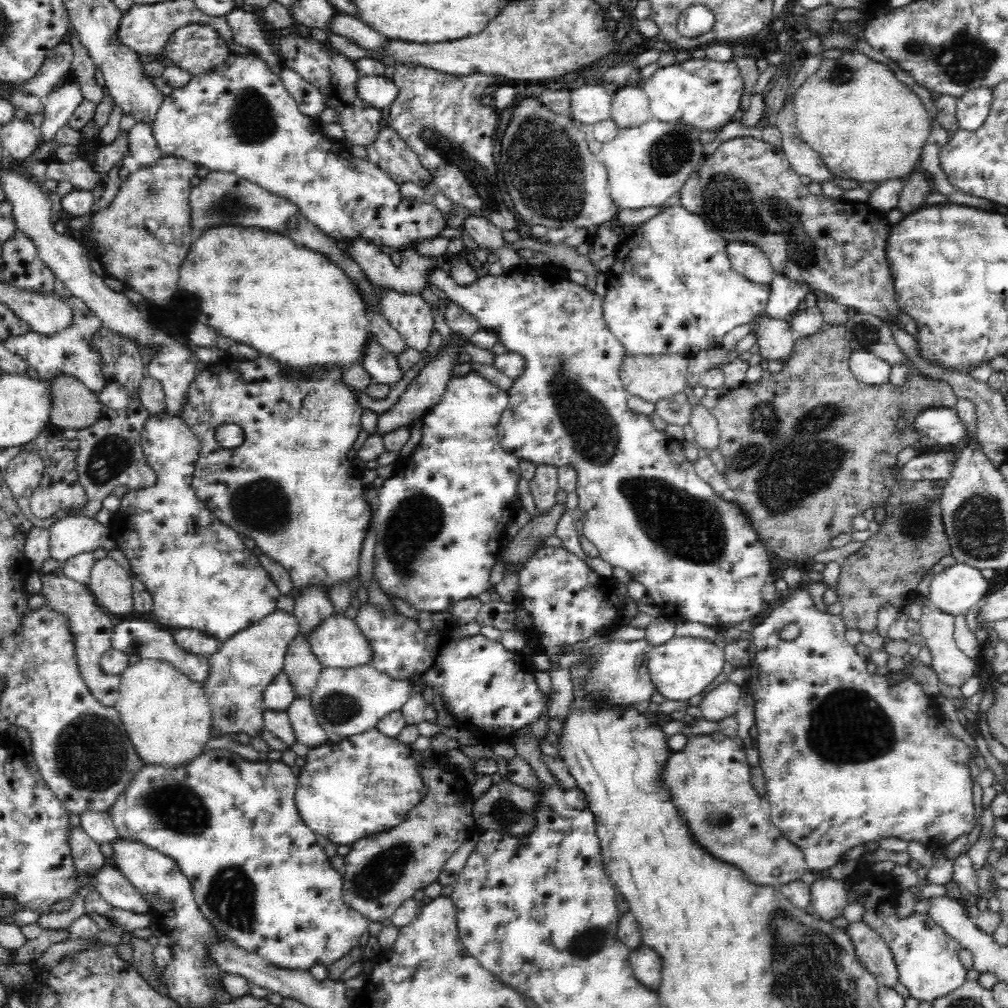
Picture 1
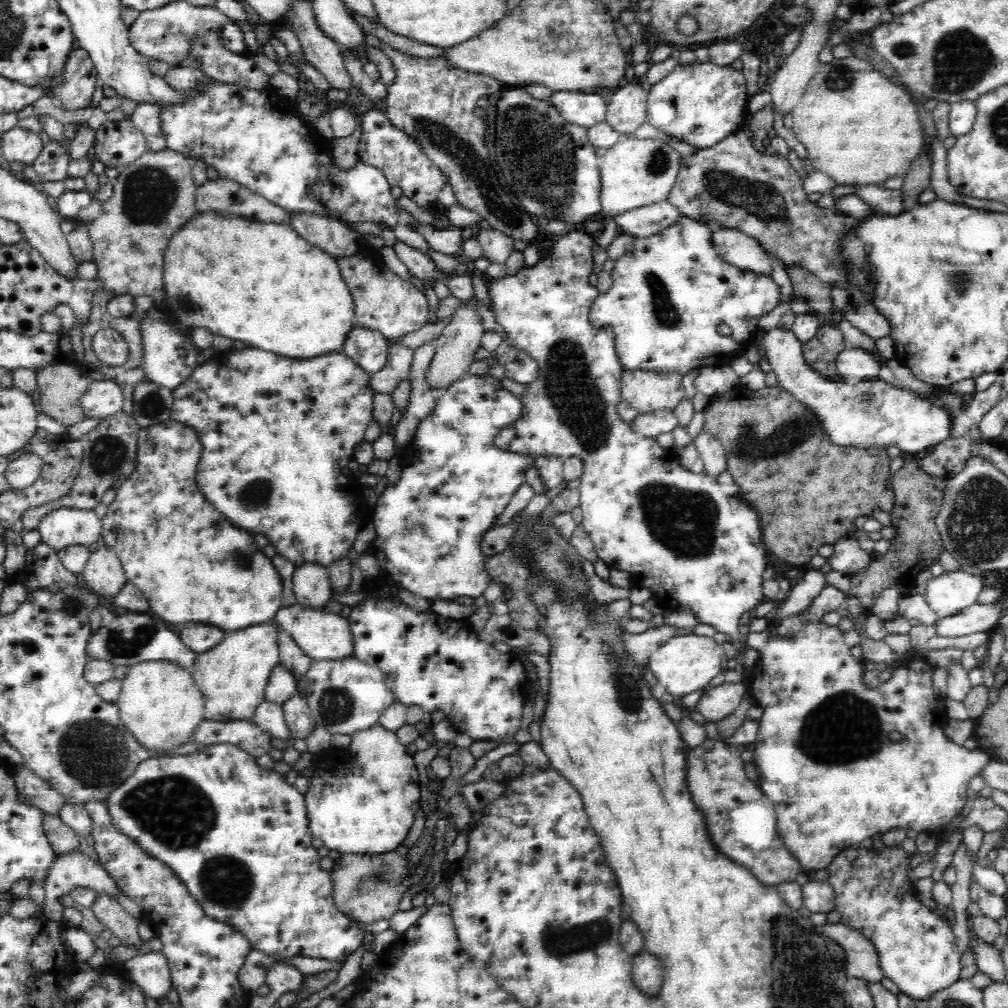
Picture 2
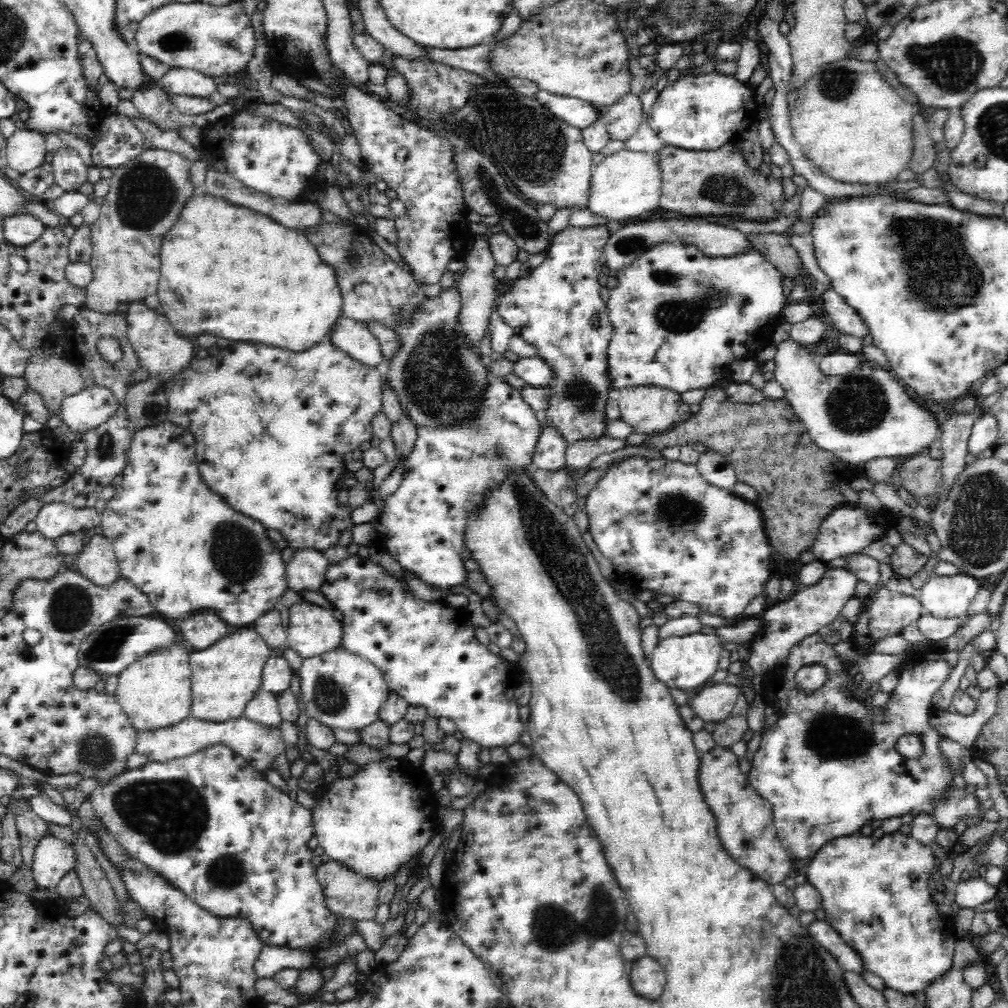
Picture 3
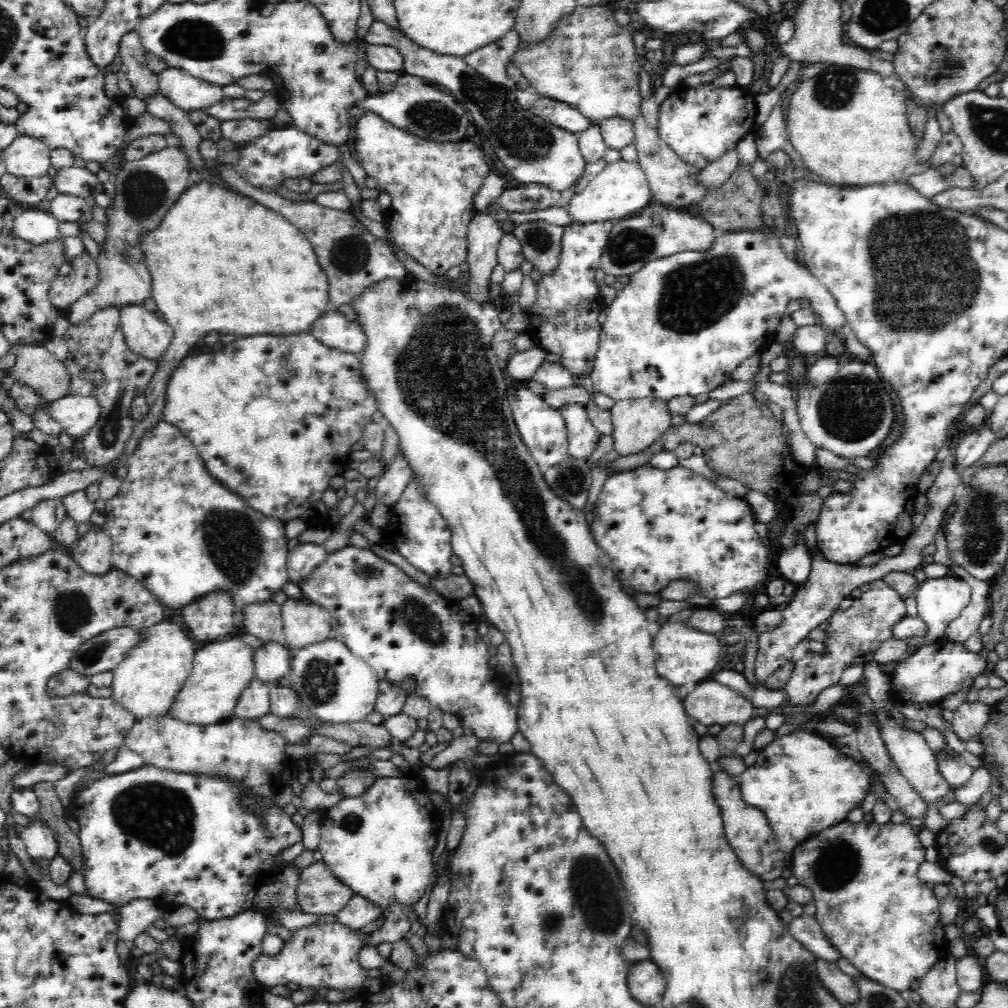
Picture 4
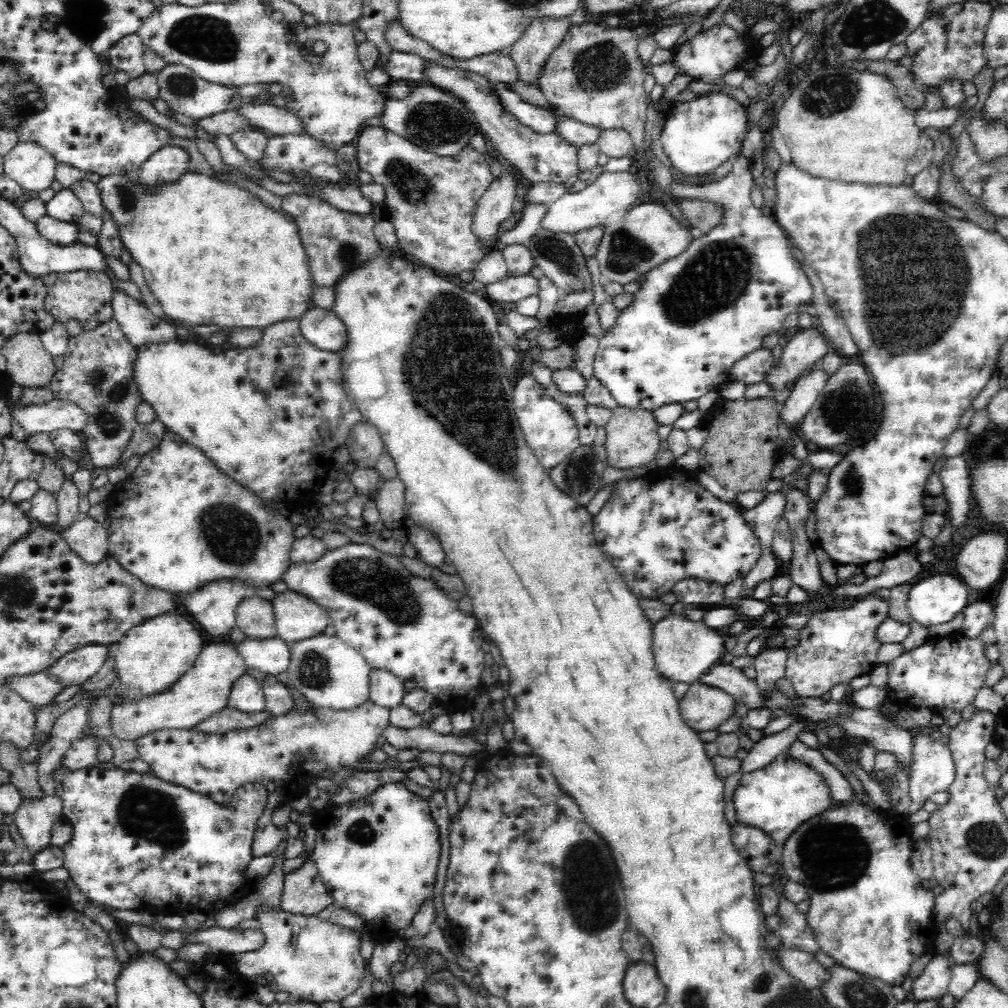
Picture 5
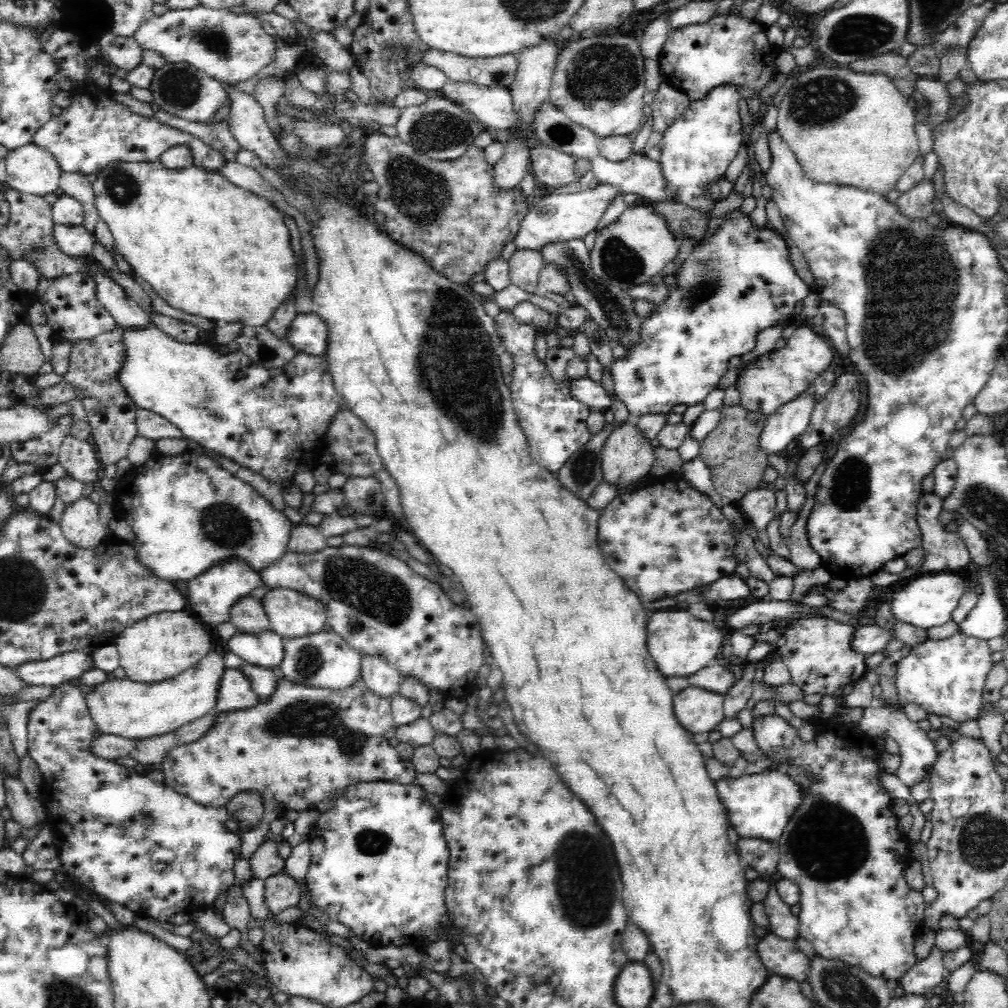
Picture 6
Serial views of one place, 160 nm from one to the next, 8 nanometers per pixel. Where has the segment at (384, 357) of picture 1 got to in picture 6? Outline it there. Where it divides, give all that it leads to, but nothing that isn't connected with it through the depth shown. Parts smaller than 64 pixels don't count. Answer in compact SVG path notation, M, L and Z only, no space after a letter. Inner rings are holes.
M312 311L311 313L297 313L296 318L289 324L286 340L297 352L309 355L324 355L326 350L328 329L326 323Z

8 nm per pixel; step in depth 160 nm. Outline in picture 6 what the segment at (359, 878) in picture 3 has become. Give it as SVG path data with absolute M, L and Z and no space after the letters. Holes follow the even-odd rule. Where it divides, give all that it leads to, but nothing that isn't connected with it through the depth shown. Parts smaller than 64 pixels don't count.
M287 873L269 876L264 880L264 899L270 913L278 914L286 908L298 905L300 898L300 882Z

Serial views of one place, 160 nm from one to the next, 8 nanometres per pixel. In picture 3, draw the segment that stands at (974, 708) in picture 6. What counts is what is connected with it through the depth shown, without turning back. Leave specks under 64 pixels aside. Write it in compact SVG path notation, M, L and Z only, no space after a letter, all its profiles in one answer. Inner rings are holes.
M818 634L802 640L798 646L794 646L790 650L790 656L788 656L788 666L778 666L774 670L774 678L768 678L766 684L764 684L764 700L768 707L772 706L778 714L778 722L772 730L764 730L761 734L761 745L759 750L755 752L754 758L752 758L751 770L746 774L749 785L753 787L755 791L763 799L770 802L770 806L773 810L773 823L774 829L777 830L778 840L781 845L785 847L786 853L788 853L794 859L802 860L802 858L811 858L826 841L832 841L838 837L849 837L850 834L856 834L860 830L862 824L866 822L870 823L870 820L886 820L886 818L892 818L892 816L902 816L902 814L912 814L916 817L920 813L933 814L933 809L936 808L936 802L940 800L941 795L949 788L952 784L952 776L950 770L946 766L946 760L940 755L938 749L938 741L941 735L939 735L930 725L928 725L928 718L932 717L932 702L930 698L935 696L941 686L948 680L954 667L949 665L944 654L936 651L935 649L925 650L923 653L912 655L901 664L897 669L898 671L898 682L896 689L891 693L892 700L888 702L886 706L886 712L878 712L878 710L872 710L872 706L866 706L854 698L850 698L850 692L846 692L846 686L840 682L840 678L834 674L834 672L846 672L844 664L842 664L842 658L834 654L834 648L829 643L824 644L825 640L822 640ZM817 664L822 665L823 669L827 671L827 681L823 683L823 686L816 691L804 692L797 690L796 675L797 671L805 665ZM902 734L917 734L922 739L923 754L920 755L919 759L906 759L905 756L901 755L896 750L897 741Z

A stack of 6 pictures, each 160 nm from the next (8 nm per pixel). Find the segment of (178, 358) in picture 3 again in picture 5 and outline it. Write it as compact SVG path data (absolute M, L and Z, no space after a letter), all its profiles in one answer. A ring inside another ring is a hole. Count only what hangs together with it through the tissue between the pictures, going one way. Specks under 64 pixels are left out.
M114 290L111 298L113 319L120 325L130 344L136 349L158 342L176 341L175 328L150 313L142 302Z

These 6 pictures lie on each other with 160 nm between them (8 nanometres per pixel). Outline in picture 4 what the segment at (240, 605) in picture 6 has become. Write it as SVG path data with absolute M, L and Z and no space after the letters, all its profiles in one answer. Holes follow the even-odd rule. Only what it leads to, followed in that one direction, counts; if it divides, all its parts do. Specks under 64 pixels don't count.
M272 599L249 605L243 613L246 633L262 640L263 644L284 639L280 605Z

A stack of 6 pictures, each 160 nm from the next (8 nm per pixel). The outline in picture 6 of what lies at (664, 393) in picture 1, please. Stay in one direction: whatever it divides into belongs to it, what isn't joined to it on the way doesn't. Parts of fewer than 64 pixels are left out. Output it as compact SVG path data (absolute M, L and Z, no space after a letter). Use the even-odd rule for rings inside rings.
M633 421L622 423L609 434L601 454L602 482L616 485L621 491L633 482L638 482L650 477L650 468L655 461L654 449L650 440L637 430Z

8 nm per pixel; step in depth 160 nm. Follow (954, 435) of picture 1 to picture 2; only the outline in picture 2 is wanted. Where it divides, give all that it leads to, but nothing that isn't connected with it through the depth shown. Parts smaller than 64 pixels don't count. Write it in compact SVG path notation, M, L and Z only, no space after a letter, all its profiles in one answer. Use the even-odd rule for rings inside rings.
M775 329L764 331L761 351L768 357L771 371L777 376L777 385L789 391L798 402L804 403L808 410L817 415L818 423L824 428L829 441L839 447L898 447L902 453L916 454L925 451L930 446L936 446L950 436L952 418L943 407L939 407L932 400L924 398L906 389L900 384L883 381L878 376L864 378L858 382L848 382L840 379L832 381L805 363L803 357L803 343L791 330Z

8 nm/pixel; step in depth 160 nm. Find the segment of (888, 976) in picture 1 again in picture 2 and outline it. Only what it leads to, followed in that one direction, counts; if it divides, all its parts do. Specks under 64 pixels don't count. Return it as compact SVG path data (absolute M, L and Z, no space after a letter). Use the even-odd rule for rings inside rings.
M840 922L825 923L820 926L825 937L830 937L845 950L847 958L847 973L852 977L865 979L870 982L879 982L884 973L878 965L878 953L874 945L870 944L864 935Z

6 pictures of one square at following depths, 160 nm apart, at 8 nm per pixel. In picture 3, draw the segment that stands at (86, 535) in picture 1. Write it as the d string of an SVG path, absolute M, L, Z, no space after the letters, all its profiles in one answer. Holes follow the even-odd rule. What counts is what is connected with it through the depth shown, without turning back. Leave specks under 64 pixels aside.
M48 502L40 506L34 516L37 531L53 541L66 532L85 532L101 524L101 520L101 513L94 508L74 508L64 502Z

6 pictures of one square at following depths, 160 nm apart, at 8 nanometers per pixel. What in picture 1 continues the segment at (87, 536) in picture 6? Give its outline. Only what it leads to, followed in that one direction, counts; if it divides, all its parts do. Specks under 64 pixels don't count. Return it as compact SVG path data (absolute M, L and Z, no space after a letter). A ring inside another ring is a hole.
M112 557L98 559L88 576L86 586L94 595L98 606L110 614L134 612L131 597L133 575Z

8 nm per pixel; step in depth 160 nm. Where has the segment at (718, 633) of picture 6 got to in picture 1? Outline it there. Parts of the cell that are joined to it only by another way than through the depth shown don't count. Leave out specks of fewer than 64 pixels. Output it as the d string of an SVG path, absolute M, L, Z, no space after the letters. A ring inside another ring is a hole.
M680 636L654 647L647 660L651 681L656 691L668 700L689 700L701 694L718 674L723 672L725 650L704 638Z

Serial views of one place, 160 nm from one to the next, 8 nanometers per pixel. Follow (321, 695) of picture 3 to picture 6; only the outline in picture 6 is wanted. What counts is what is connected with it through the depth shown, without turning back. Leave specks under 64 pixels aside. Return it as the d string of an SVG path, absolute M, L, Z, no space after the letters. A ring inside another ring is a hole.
M318 632L299 638L287 639L283 646L283 660L279 667L286 680L315 689L342 692L361 677L361 659L336 632Z

